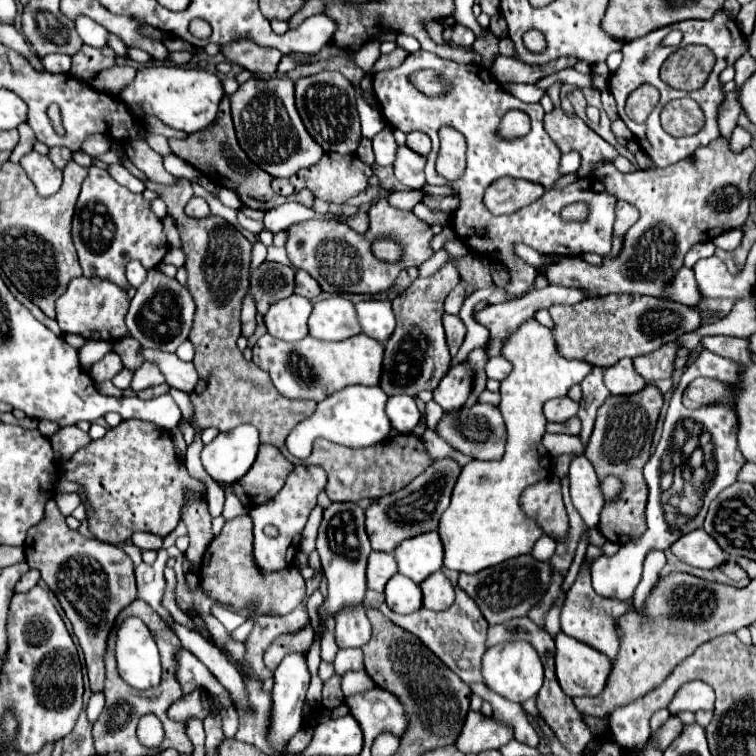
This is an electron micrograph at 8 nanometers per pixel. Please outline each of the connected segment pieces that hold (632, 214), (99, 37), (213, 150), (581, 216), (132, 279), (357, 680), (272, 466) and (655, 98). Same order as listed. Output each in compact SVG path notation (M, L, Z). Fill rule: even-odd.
M619 200L615 209L616 218L613 226L613 236L624 236L624 234L639 219L639 211L631 204Z
M79 16L79 20L75 20L75 28L81 36L81 40L93 48L105 48L107 40L109 40L109 32L95 24L93 20L87 20L85 16Z
M227 96L221 100L219 112L217 112L217 120L211 126L207 126L205 130L195 132L195 134L189 134L185 140L169 138L169 146L171 146L175 156L179 156L185 162L189 162L195 170L205 174L211 182L237 192L241 202L245 206L249 206L249 208L267 212L267 210L271 210L271 208L275 208L279 204L285 204L285 202L299 202L303 206L311 206L313 204L313 196L307 190L297 192L293 196L287 196L287 198L275 194L273 188L271 188L271 176L267 172L263 172L259 166L255 166L253 162L249 162L247 154L237 144L233 122L231 122L231 112L229 112L229 98Z
M575 202L569 204L561 210L561 218L563 220L575 220L575 222L583 222L589 216L589 206L585 202Z
M133 260L127 264L127 280L133 288L139 288L139 284L143 284L143 276L147 276L147 270L141 266L141 262Z
M347 672L343 676L343 696L345 700L357 694L365 694L367 690L375 688L375 682L367 676L367 672Z
M261 444L251 472L231 484L231 488L245 508L255 508L269 502L283 488L291 470L293 464L275 446Z
M641 84L637 90L633 90L627 98L625 110L628 117L643 123L659 102L659 90L651 84Z

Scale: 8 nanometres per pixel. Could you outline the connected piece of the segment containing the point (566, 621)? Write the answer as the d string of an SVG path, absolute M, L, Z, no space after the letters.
M589 562L581 564L581 570L577 574L575 584L571 586L571 590L567 592L563 610L561 610L561 628L567 636L585 642L589 646L593 646L595 650L603 652L609 656L609 660L613 660L617 656L619 650L619 632L615 628L615 620L619 614L625 614L633 608L633 598L631 600L613 600L613 598L603 598L599 594L595 594L593 586L591 586L591 576L589 576Z

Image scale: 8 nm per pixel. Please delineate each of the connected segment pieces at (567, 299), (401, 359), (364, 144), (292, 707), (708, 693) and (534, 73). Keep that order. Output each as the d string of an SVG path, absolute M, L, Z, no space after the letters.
M553 284L553 286L541 288L541 290L533 290L519 300L511 300L511 302L503 302L503 304L489 304L487 308L483 308L475 314L475 322L483 324L489 330L489 340L487 340L485 348L491 348L491 358L495 358L495 356L501 356L501 348L507 342L507 338L511 336L511 332L515 332L523 322L533 318L537 310L541 310L541 308L547 310L555 304L577 304L583 298L585 298L585 294L581 288L579 290L577 288L559 288Z
M447 240L443 248L449 254L449 260L429 278L417 278L409 288L393 298L393 312L397 316L397 328L393 336L385 342L385 360L383 360L383 380L381 388L385 394L409 394L417 396L421 390L433 390L443 374L449 370L449 350L445 344L445 332L441 324L443 302L449 292L459 284L461 276L457 272L455 260L467 256L467 248L461 240Z
M362 137L356 154L361 161L369 166L372 166L375 163L375 155L373 153L371 140L365 137Z
M291 652L279 668L275 670L275 686L273 686L273 714L271 714L271 728L269 728L269 740L277 754L283 754L287 742L301 730L303 724L303 702L305 692L309 688L311 674L307 666L307 652Z
M691 680L687 684L683 684L673 700L669 702L669 712L671 714L679 714L679 712L699 712L699 710L713 710L715 704L715 692L709 684L705 684L703 680Z
M497 56L495 64L491 66L491 74L493 78L499 83L524 83L533 84L539 80L539 78L545 78L553 72L559 72L563 68L571 68L575 66L575 58L567 56L567 58L555 58L543 66L537 66L537 64L525 64L517 58L507 58L507 56Z

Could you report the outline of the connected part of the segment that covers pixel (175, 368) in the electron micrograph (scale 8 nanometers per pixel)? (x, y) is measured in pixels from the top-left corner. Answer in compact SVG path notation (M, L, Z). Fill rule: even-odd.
M143 350L145 360L155 360L167 380L169 386L191 394L195 384L199 382L199 376L195 372L193 364L185 364L183 360L179 360L175 354L165 354L165 352L155 352L155 350Z

